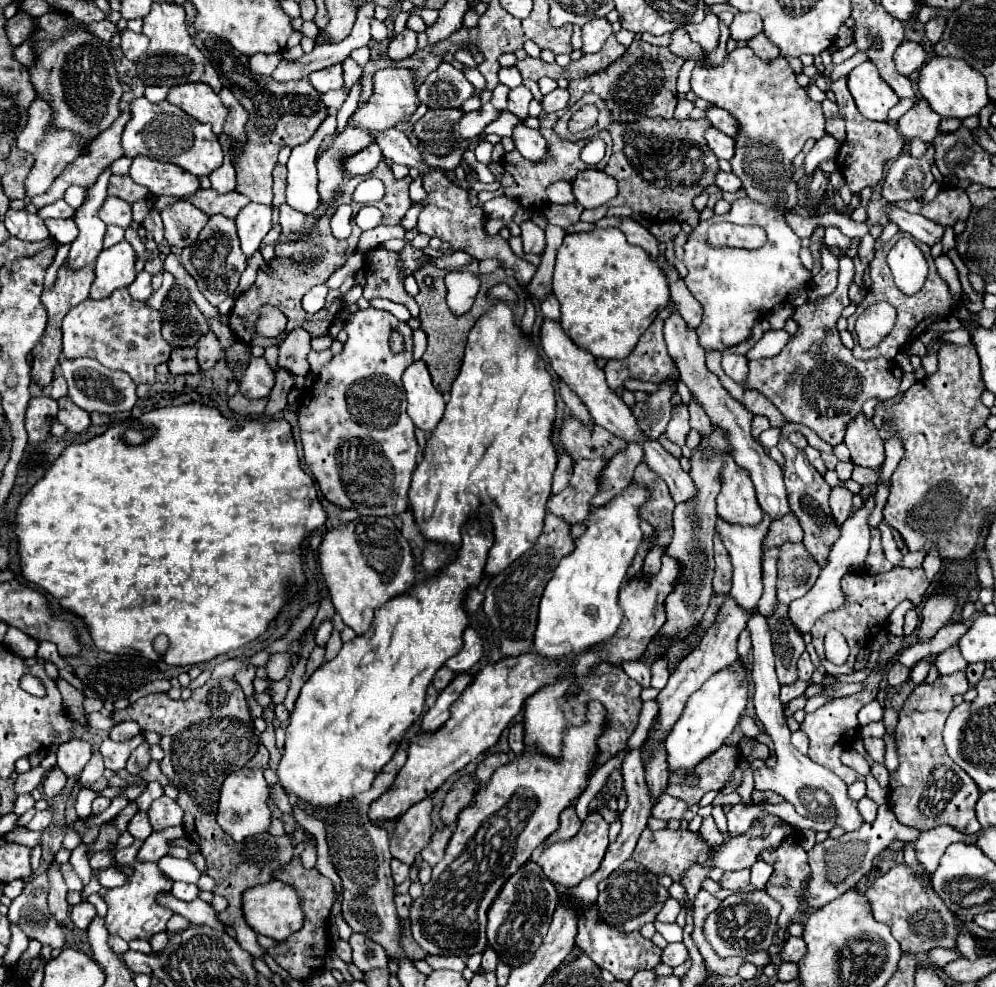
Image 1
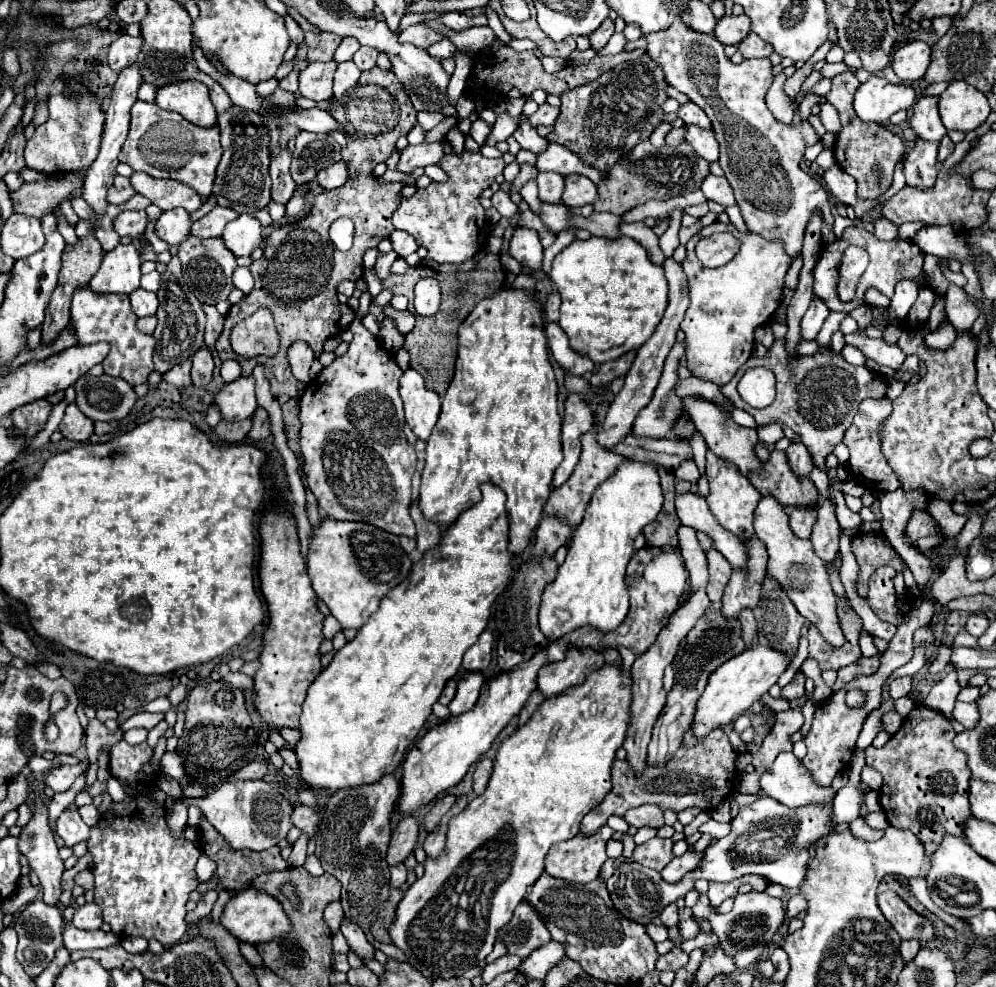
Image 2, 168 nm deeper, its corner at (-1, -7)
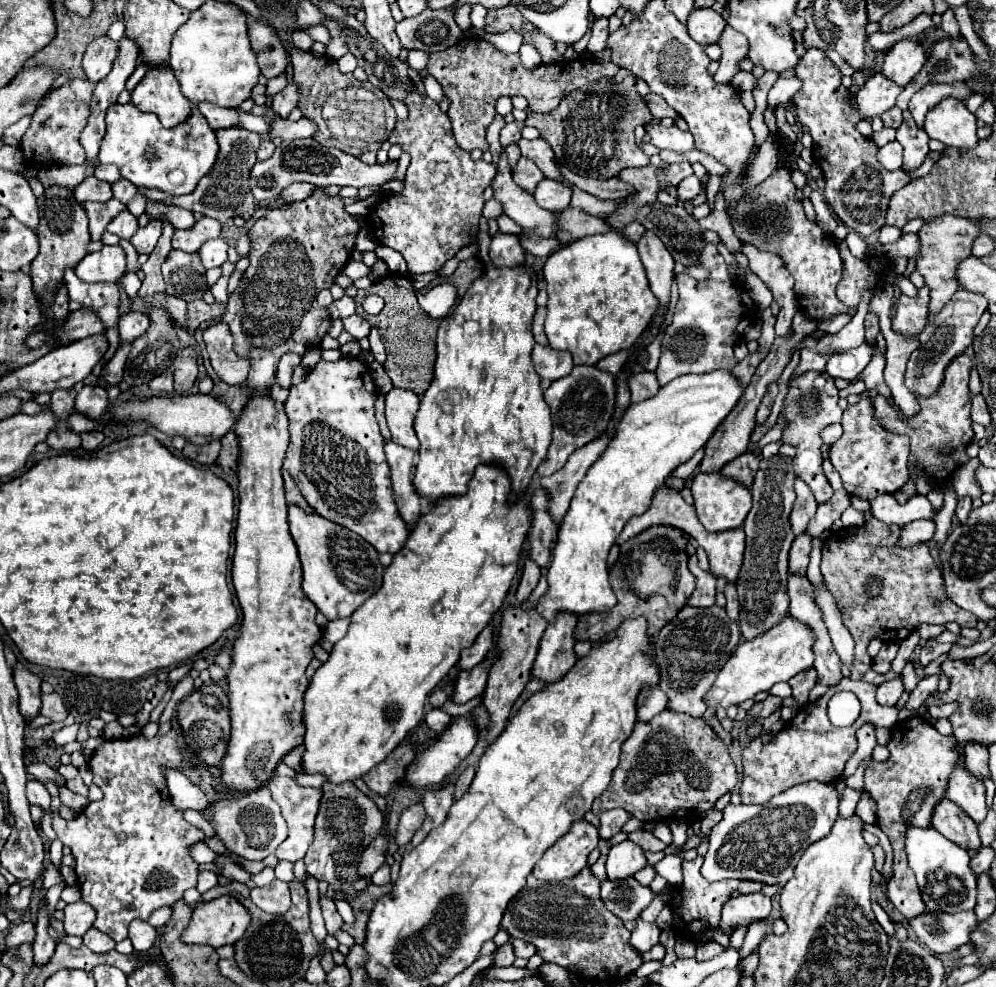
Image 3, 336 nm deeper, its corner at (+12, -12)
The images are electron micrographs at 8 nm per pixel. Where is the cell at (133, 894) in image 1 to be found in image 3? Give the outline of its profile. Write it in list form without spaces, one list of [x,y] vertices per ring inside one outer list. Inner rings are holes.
[[[174,732],[156,736],[152,740],[146,740],[144,736],[106,740],[94,750],[90,758],[94,784],[102,788],[104,798],[98,802],[90,802],[74,820],[64,820],[58,814],[52,816],[56,836],[62,840],[62,844],[70,846],[76,860],[74,870],[80,882],[82,900],[96,910],[94,928],[108,934],[116,942],[128,936],[128,926],[132,920],[148,922],[154,910],[162,906],[174,906],[174,902],[178,902],[188,888],[196,886],[198,864],[188,854],[188,844],[200,842],[204,838],[204,832],[188,824],[182,818],[182,812],[172,806],[164,774],[160,772],[162,766],[178,768],[194,784],[200,784],[200,776],[190,768],[190,760],[184,760],[184,756],[178,752]]]

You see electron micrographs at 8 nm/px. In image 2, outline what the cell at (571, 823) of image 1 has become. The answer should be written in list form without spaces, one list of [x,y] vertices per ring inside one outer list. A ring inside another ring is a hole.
[[[691,729],[683,735],[683,745],[679,753],[667,761],[663,767],[645,765],[643,773],[635,773],[627,761],[615,761],[613,765],[613,789],[605,797],[603,805],[589,811],[581,821],[581,833],[595,833],[601,825],[607,823],[611,815],[623,815],[627,809],[639,807],[643,803],[659,805],[661,809],[683,811],[687,807],[699,807],[701,811],[713,811],[721,801],[725,801],[733,789],[737,779],[735,767],[737,753],[733,751],[723,729],[713,729],[703,741],[695,741]]]

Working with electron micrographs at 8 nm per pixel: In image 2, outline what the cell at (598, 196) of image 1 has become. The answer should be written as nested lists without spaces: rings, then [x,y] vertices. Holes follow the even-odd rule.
[[[567,175],[561,201],[567,207],[583,207],[587,203],[595,203],[597,187],[583,175]]]

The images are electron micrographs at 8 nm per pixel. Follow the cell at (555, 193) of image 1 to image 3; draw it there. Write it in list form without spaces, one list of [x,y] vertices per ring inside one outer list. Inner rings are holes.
[[[520,158],[518,166],[512,168],[512,174],[514,174],[514,180],[518,182],[518,186],[522,186],[528,194],[534,194],[536,186],[544,180],[544,174],[528,158]]]

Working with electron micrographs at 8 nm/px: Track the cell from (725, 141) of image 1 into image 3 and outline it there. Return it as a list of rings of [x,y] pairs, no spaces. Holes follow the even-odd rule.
[[[646,124],[646,134],[650,136],[650,142],[656,148],[666,148],[666,150],[674,150],[678,154],[686,154],[690,150],[694,150],[694,136],[690,132],[680,130],[676,124],[670,128],[664,126],[654,126],[654,124]]]

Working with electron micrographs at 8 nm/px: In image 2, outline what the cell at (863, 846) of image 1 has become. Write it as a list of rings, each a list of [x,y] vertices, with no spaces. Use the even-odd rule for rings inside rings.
[[[799,893],[791,895],[791,899],[787,901],[787,907],[785,907],[785,921],[793,919],[793,917],[801,917],[805,913],[805,907],[807,907],[807,901],[803,899],[803,895],[799,895]]]

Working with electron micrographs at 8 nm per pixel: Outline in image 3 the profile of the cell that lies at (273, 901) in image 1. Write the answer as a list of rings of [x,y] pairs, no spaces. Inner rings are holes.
[[[230,896],[200,902],[192,910],[192,922],[182,934],[184,942],[210,944],[214,948],[238,942],[250,926],[250,912]]]

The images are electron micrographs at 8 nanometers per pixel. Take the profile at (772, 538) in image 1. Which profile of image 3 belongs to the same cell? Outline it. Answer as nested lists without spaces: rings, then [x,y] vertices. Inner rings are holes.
[[[798,478],[794,484],[794,490],[796,490],[796,502],[790,512],[790,528],[792,528],[794,536],[798,536],[808,528],[808,522],[814,518],[818,502],[816,502],[812,490]]]

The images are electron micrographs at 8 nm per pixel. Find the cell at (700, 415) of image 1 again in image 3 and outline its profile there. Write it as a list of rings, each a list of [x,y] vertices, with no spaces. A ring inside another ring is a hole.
[[[698,472],[692,478],[692,496],[694,496],[694,508],[698,514],[698,520],[708,532],[724,532],[724,530],[736,530],[744,524],[744,518],[748,516],[752,508],[752,494],[744,486],[738,486],[738,482],[728,480],[718,472],[704,474]]]

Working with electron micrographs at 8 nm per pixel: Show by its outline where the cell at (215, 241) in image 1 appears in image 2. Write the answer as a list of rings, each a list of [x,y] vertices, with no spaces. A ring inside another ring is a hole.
[[[189,237],[187,241],[183,241],[183,245],[179,245],[177,255],[183,265],[185,283],[201,303],[217,305],[219,301],[229,297],[229,293],[233,289],[231,275],[233,275],[237,263],[235,263],[235,255],[223,245],[223,239],[205,239],[203,241],[199,237]]]

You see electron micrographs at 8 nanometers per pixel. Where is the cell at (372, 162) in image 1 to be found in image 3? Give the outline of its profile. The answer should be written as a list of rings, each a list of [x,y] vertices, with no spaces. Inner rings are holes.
[[[294,182],[292,186],[288,186],[284,192],[282,192],[282,198],[286,202],[300,202],[304,198],[308,198],[310,194],[314,194],[316,186],[314,184],[308,184],[308,182]]]

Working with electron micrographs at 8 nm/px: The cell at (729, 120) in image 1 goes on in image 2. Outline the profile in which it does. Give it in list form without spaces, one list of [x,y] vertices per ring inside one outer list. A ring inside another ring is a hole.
[[[687,101],[685,105],[679,107],[677,117],[683,119],[685,125],[699,125],[703,129],[711,129],[711,121],[707,119],[707,115],[695,103],[691,103],[691,101]]]

